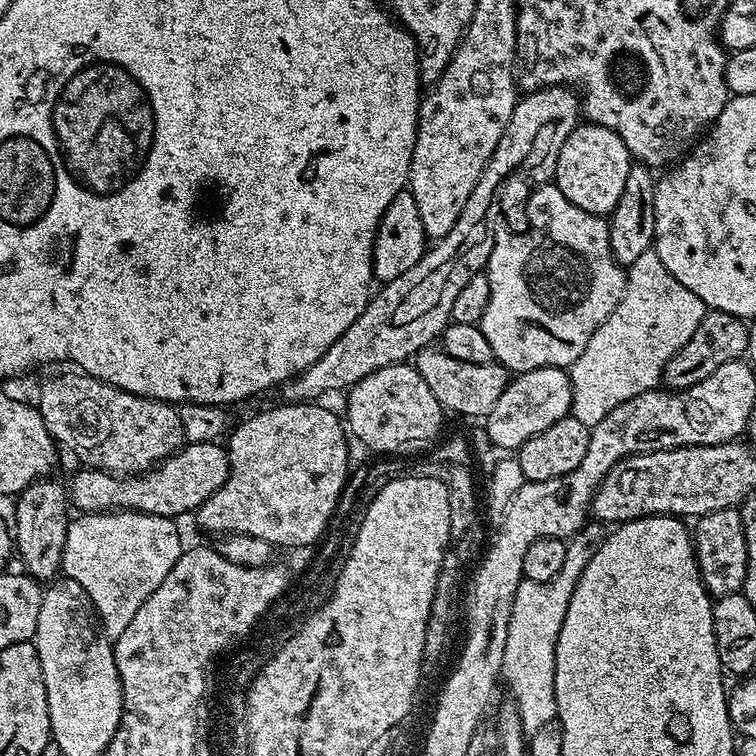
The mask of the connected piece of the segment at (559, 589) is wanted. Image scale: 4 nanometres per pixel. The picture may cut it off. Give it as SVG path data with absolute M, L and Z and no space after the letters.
M591 519L585 521L568 541L565 561L562 567L550 582L530 582L521 580L518 590L514 594L514 602L511 606L510 624L507 626L506 648L503 650L503 666L501 677L507 682L515 701L515 710L519 714L519 722L524 734L529 737L534 735L539 727L546 726L552 720L557 719L557 692L554 690L554 674L556 673L556 644L558 634L561 633L562 622L565 621L566 609L572 604L574 586L582 576L582 571L589 566L590 558L597 552L602 542L609 536L611 527L600 520Z

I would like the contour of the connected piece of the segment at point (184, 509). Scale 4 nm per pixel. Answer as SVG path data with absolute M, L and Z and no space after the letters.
M220 442L185 443L179 451L174 451L156 467L140 475L116 475L113 472L93 471L85 466L79 470L81 472L72 480L72 488L70 484L70 504L77 513L111 513L113 510L127 510L181 518L180 516L186 515L187 512L195 513L224 485L228 477L228 453L225 445Z

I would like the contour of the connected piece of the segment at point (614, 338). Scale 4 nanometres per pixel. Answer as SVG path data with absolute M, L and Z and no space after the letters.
M655 250L641 254L633 264L627 265L626 271L628 285L618 306L614 306L610 318L590 334L586 350L578 354L590 368L588 374L600 374L602 390L608 390L608 404L616 408L622 406L622 402L630 402L630 398L638 398L638 394L653 391L661 383L666 362L690 342L690 334L698 330L698 322L702 322L706 311L698 294L686 290L686 286L662 266L662 258L658 258Z

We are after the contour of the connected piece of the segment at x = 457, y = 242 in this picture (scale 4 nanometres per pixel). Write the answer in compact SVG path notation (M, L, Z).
M571 87L539 88L536 92L521 95L514 106L514 114L510 114L510 122L506 122L506 130L502 130L502 138L498 138L498 146L490 162L478 178L478 186L474 186L470 198L466 198L466 206L462 206L462 214L458 214L458 222L454 222L450 234L435 241L425 251L423 258L414 266L410 266L410 270L406 270L406 274L387 281L381 287L384 289L381 292L379 289L369 299L368 305L362 310L362 314L358 314L358 318L349 326L346 334L342 334L342 338L338 338L338 342L334 342L334 346L330 346L330 350L326 350L326 354L322 354L322 358L314 362L314 366L310 366L283 385L283 399L288 402L312 402L324 390L349 390L367 375L391 364L411 361L416 353L429 347L435 341L432 339L435 336L437 339L448 327L454 310L454 298L458 298L462 286L466 286L466 282L470 282L474 274L487 269L490 250L494 250L498 237L496 227L500 224L500 195L504 192L504 183L507 182L508 175L511 172L520 172L522 179L533 180L533 185L536 186L549 183L556 175L558 150L562 150L562 142L566 142L581 116L581 97Z

